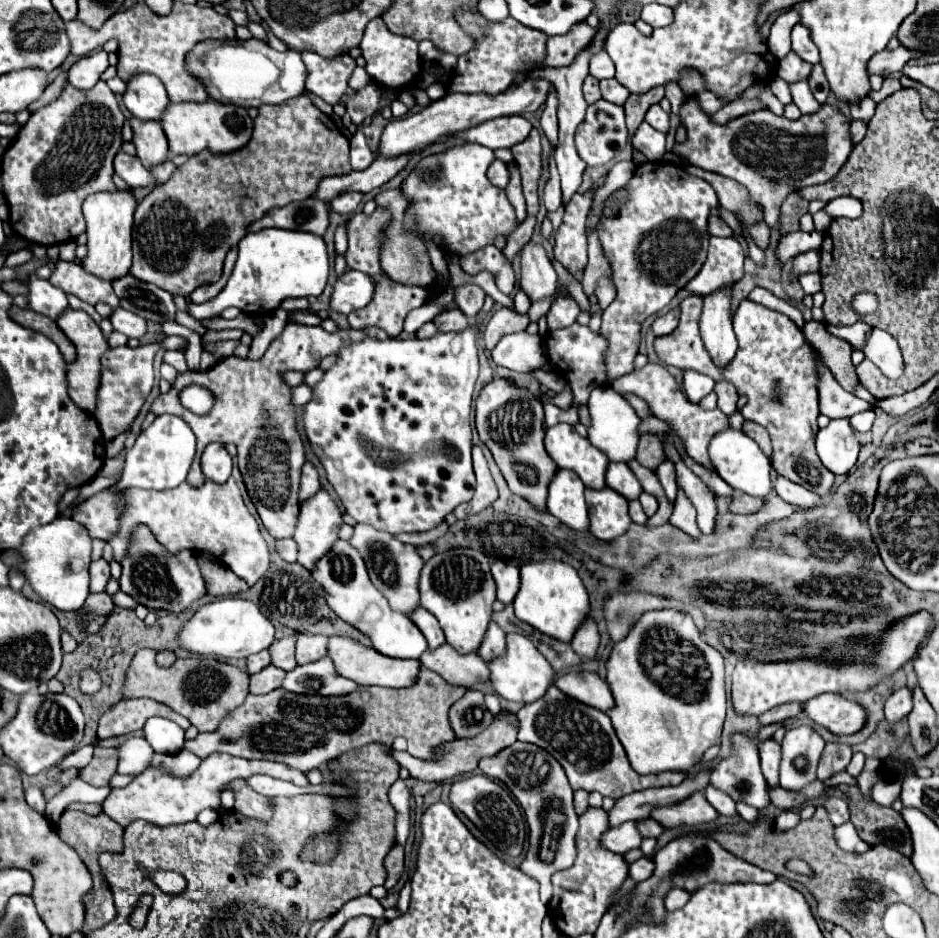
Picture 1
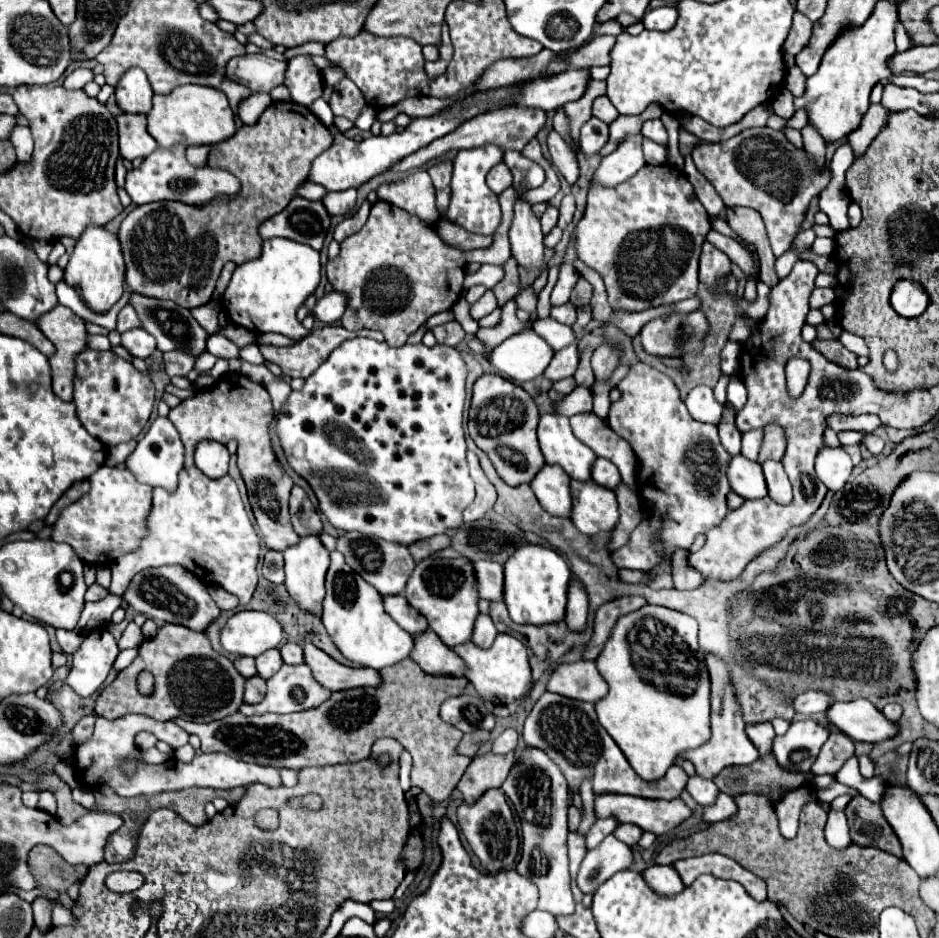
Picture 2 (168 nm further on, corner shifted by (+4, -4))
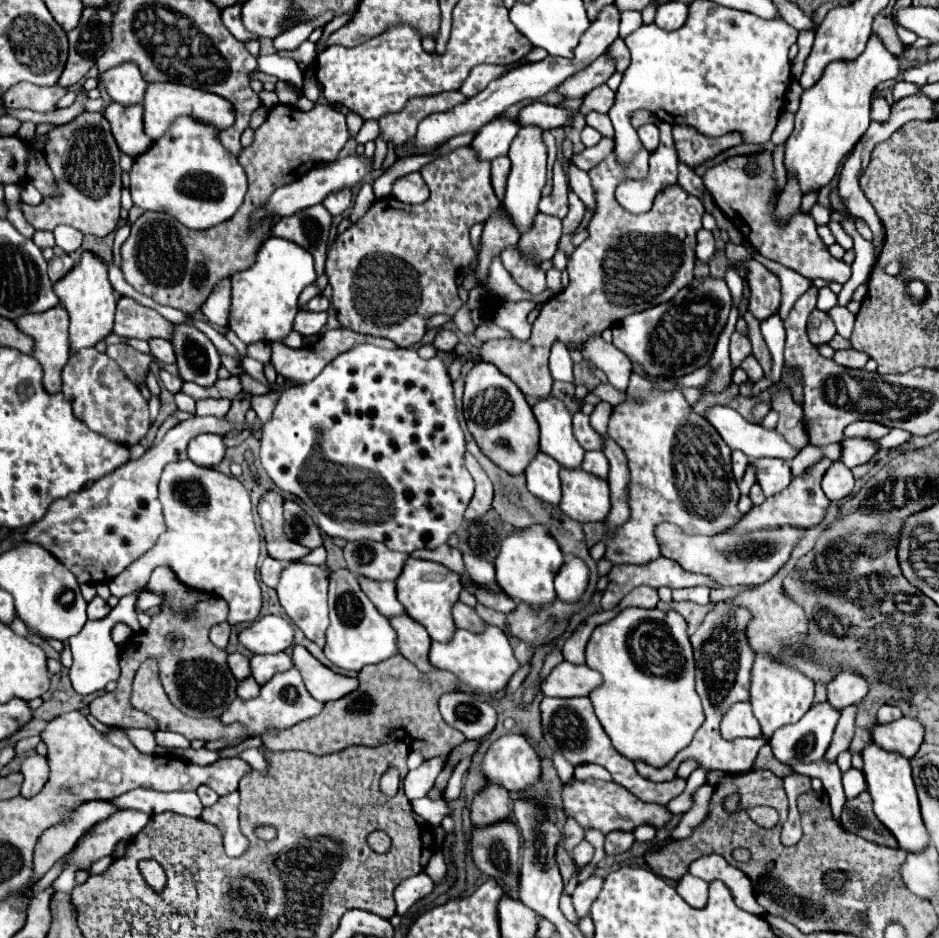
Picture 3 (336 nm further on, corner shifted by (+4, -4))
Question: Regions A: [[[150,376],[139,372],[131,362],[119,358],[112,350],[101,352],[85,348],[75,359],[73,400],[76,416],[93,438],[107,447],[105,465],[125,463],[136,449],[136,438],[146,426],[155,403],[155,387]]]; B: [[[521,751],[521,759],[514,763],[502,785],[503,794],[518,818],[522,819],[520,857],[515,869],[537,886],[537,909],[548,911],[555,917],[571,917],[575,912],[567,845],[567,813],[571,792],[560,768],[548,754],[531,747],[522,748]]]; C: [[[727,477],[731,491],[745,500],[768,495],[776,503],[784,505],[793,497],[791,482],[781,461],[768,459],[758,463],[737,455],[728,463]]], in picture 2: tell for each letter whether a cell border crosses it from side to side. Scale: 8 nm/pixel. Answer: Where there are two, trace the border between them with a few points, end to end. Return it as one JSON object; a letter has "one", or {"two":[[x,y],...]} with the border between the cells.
{"A":{"two":[[134,439],[120,442],[107,448]]},"B":"one","C":{"two":[[760,463],[759,466],[763,474],[767,494]]}}

